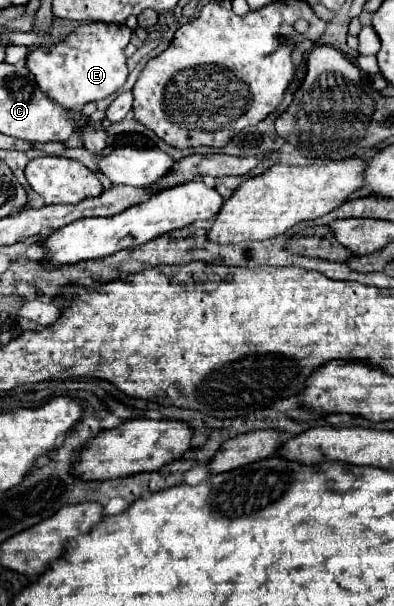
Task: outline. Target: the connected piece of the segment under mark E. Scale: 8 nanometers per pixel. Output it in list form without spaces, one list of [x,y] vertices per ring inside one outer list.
[[[83,23],[57,45],[45,45],[31,51],[27,67],[35,75],[43,93],[61,101],[61,105],[69,109],[81,109],[85,103],[101,101],[125,85],[129,77],[125,47],[129,41],[131,29],[127,25]]]

